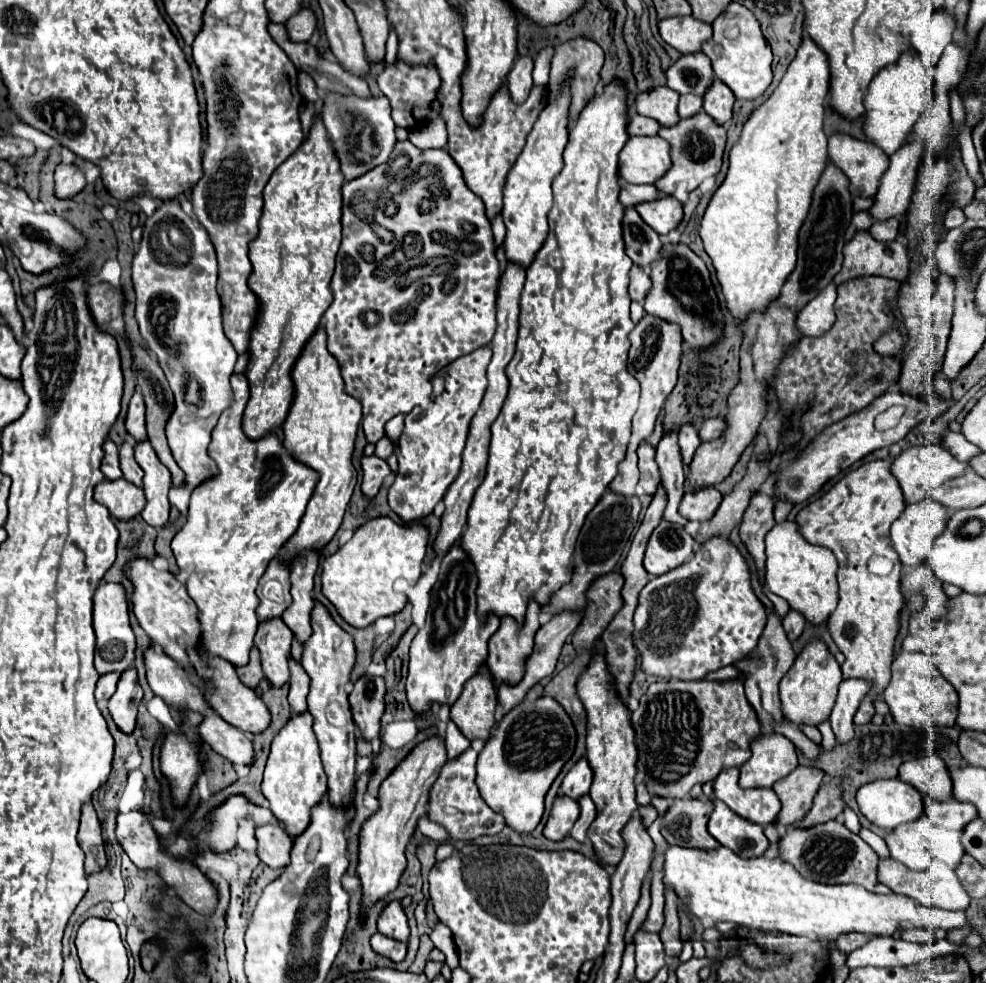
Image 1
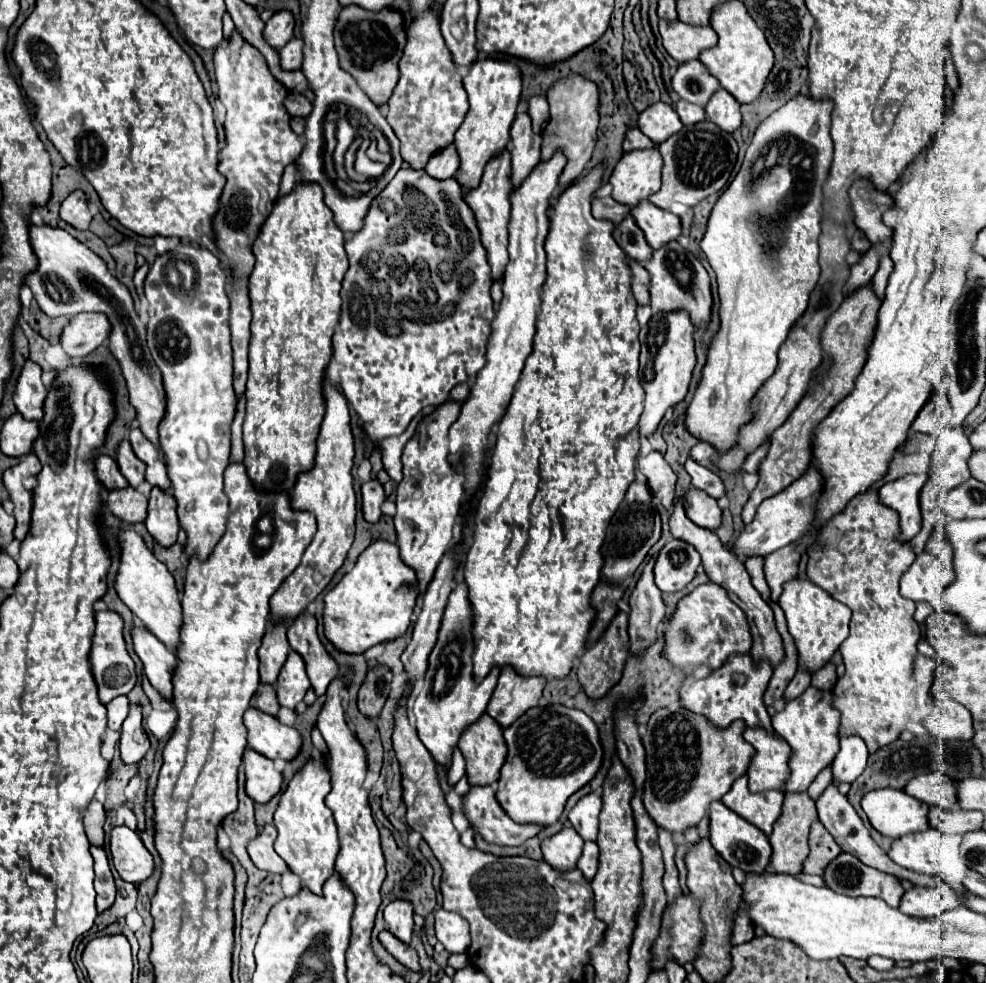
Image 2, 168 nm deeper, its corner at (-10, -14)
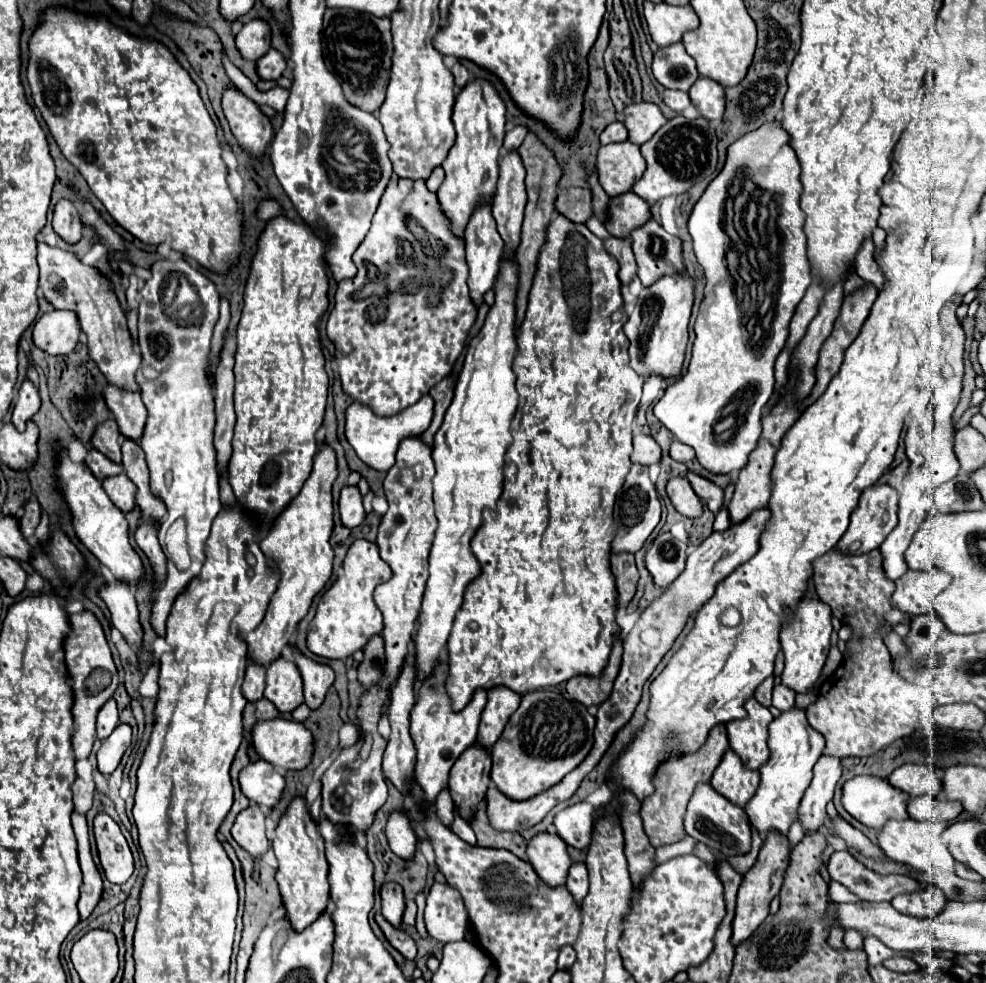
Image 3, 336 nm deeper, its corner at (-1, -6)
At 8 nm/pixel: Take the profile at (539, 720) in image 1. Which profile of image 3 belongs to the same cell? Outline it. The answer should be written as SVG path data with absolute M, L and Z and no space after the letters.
M527 692L509 718L501 738L491 748L491 780L511 800L529 800L563 780L593 748L595 718L581 702L567 700L561 692Z

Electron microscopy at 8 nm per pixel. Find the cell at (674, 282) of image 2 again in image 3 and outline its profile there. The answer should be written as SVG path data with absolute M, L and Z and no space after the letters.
M645 222L631 234L631 240L643 286L651 286L661 276L679 274L685 268L681 260L681 240L671 236L659 222Z

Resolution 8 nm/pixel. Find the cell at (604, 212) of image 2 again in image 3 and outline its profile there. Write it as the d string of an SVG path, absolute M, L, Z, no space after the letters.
M569 188L565 194L557 196L555 210L567 220L573 220L577 224L587 222L587 218L593 214L589 188Z

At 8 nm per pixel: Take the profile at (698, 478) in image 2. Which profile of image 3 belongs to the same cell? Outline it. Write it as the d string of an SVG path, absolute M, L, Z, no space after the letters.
M693 472L687 474L687 480L691 482L695 494L697 494L701 500L705 500L705 504L709 506L709 510L711 510L713 514L719 514L719 510L721 510L721 506L723 506L723 490L721 490L719 486L715 486L713 482L709 482L709 480L705 480L705 478L693 474Z

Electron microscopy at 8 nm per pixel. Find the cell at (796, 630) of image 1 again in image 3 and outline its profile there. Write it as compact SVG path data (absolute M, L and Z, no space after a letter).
M783 684L775 686L773 688L773 706L781 712L787 712L789 708L795 706L795 694L789 688L785 688Z

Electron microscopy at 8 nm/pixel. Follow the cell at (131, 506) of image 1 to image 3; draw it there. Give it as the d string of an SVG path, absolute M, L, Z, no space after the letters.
M125 474L105 478L103 480L103 490L121 512L127 514L135 508L135 500L133 500L135 488L133 488L133 482Z

